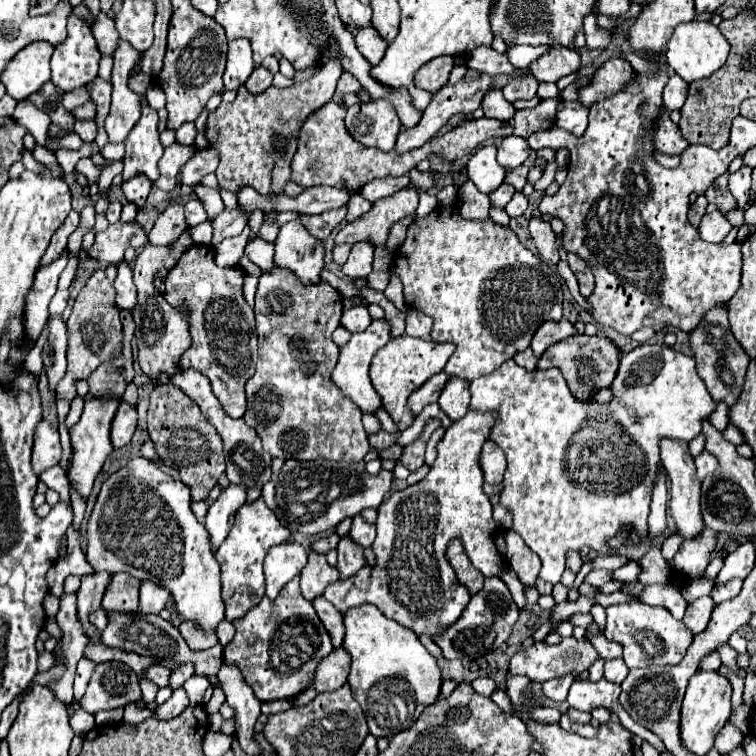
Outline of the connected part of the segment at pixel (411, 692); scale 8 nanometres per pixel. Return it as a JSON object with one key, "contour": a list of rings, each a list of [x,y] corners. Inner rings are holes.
{"contour":[[[362,604],[350,608],[344,614],[346,636],[342,648],[352,656],[352,670],[348,684],[354,700],[360,704],[370,734],[392,738],[398,732],[410,728],[428,704],[434,704],[440,694],[440,668],[436,658],[422,646],[414,630],[400,626],[386,618],[374,604]],[[402,712],[402,722],[400,722]]]}

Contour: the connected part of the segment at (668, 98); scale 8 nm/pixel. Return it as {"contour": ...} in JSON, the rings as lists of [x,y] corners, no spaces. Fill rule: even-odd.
{"contour":[[[672,74],[666,88],[664,88],[664,106],[668,112],[672,110],[680,110],[684,106],[684,100],[686,100],[686,94],[688,94],[688,82],[682,80],[678,74]]]}

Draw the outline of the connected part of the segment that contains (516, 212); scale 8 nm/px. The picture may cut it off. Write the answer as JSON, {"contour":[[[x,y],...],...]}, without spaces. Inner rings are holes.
{"contour":[[[516,192],[506,206],[506,212],[510,218],[516,218],[516,216],[522,216],[526,212],[526,208],[528,208],[528,198],[522,192]]]}

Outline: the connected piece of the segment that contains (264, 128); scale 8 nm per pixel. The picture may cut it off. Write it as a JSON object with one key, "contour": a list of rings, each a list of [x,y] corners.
{"contour":[[[330,60],[330,64],[324,64],[316,72],[316,76],[290,88],[270,86],[262,94],[252,94],[244,86],[240,86],[234,102],[222,102],[214,112],[210,112],[206,122],[206,138],[208,144],[216,148],[220,158],[216,170],[218,184],[232,192],[248,184],[256,188],[260,194],[266,194],[272,184],[276,158],[282,156],[288,162],[294,158],[298,148],[298,130],[302,122],[312,112],[322,108],[322,104],[330,102],[340,74],[342,64],[338,64],[338,60]]]}

